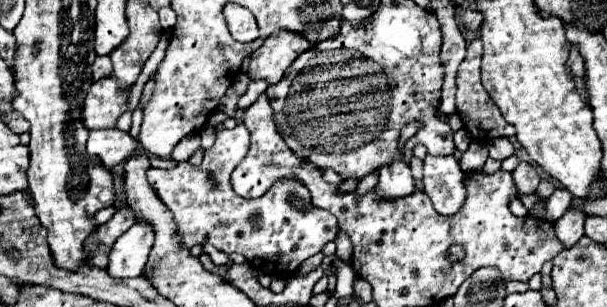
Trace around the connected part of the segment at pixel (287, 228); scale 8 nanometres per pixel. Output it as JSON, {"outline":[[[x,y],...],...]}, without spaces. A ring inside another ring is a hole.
{"outline":[[[237,124],[233,130],[217,132],[217,140],[205,150],[201,166],[177,162],[173,170],[151,168],[147,178],[161,202],[171,210],[187,248],[193,248],[195,244],[213,244],[225,254],[243,254],[253,268],[265,274],[289,278],[299,270],[305,258],[321,252],[327,242],[335,240],[338,220],[329,211],[311,204],[310,192],[299,180],[277,180],[265,196],[255,200],[237,196],[229,186],[229,176],[243,161],[249,146],[249,130],[243,124]],[[291,194],[305,200],[304,211],[293,208],[289,200],[285,200]]]}

